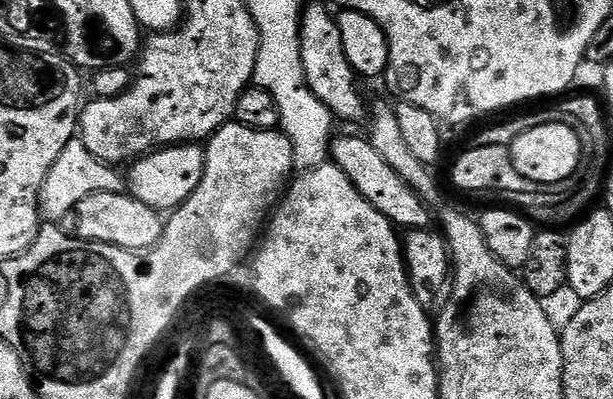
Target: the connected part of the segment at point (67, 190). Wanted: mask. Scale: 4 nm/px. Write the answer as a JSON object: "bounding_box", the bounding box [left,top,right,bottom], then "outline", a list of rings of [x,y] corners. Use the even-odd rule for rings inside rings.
{"bounding_box":[40,136,126,224],"outline":[[[79,136],[71,138],[66,144],[66,148],[62,148],[62,152],[58,156],[58,160],[54,160],[54,164],[50,168],[50,172],[46,176],[46,180],[40,186],[40,216],[45,223],[56,224],[75,211],[76,205],[82,200],[86,200],[86,196],[90,196],[94,192],[121,192],[125,189],[126,178],[123,173],[119,174],[115,165],[98,160],[90,152],[90,148],[86,148],[86,144],[82,144]]]}

